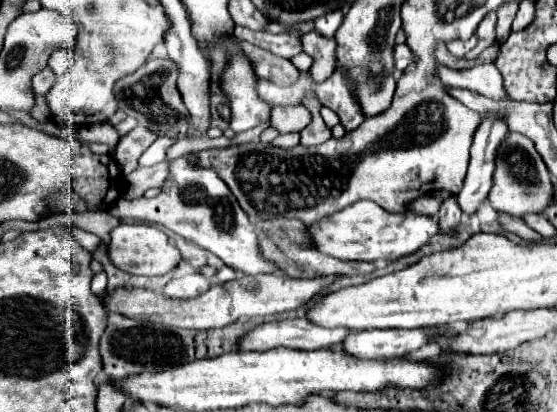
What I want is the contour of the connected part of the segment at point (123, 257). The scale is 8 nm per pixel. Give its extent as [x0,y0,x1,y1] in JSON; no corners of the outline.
[106,224,180,276]

